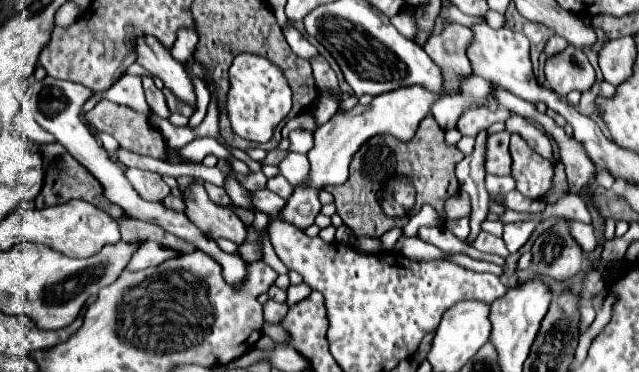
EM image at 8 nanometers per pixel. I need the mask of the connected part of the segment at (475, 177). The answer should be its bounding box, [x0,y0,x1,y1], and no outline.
[457,129,489,241]

